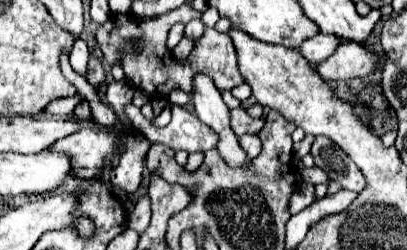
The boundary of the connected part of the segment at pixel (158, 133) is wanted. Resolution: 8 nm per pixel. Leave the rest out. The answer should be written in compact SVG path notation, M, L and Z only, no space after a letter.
M128 104L126 108L128 118L134 122L134 128L142 132L142 136L150 142L160 142L170 146L172 150L186 150L186 152L208 152L216 148L216 132L202 124L192 112L186 108L174 106L172 108L172 122L166 128L154 126L150 120L146 120L134 104Z

